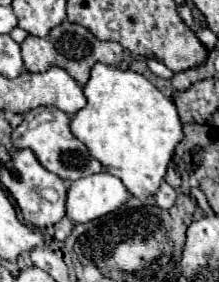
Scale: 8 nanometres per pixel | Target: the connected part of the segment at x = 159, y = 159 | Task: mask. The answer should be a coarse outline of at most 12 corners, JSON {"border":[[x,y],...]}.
{"border":[[104,63],[70,121],[130,197],[154,195],[182,139],[176,105]]}

